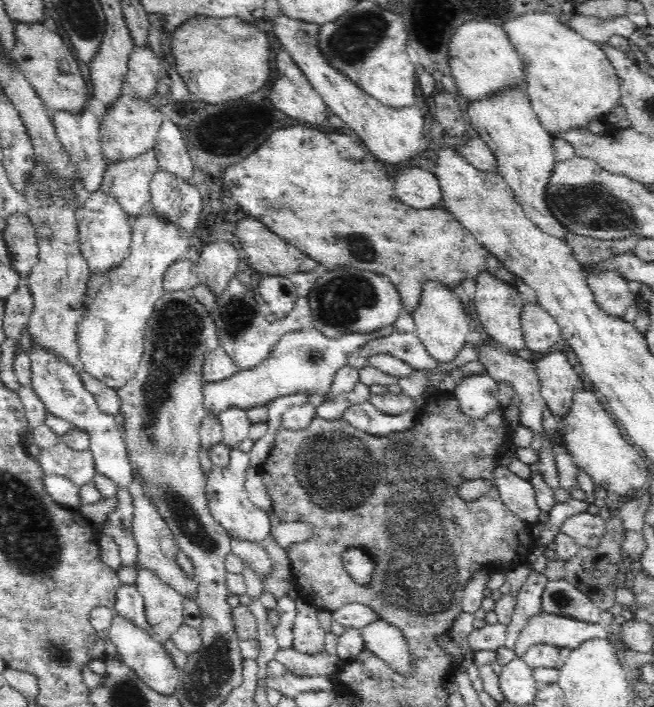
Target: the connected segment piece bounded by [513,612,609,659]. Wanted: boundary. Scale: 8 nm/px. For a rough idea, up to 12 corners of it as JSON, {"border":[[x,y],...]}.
{"border":[[541,612],[520,631],[522,659],[533,644],[573,649],[607,638],[608,627]]}

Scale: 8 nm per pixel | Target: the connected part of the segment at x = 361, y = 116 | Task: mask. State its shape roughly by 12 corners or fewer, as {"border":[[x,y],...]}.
{"border":[[283,14],[275,37],[376,158],[402,166],[418,106],[384,107],[322,58],[319,24]]}

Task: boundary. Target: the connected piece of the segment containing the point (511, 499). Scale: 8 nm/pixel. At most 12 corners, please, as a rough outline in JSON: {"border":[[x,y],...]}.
{"border":[[506,466],[490,481],[520,520],[539,522],[541,509],[530,481]]}

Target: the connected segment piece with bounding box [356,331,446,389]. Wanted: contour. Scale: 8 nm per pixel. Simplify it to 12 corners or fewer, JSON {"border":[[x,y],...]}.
{"border":[[416,332],[372,338],[356,354],[391,354],[412,368],[429,370],[427,386],[446,376],[436,370]]}

